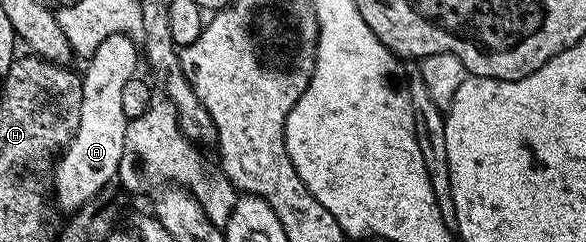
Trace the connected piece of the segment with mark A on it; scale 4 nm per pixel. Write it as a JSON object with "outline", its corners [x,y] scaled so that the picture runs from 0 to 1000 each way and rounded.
{"outline":[[[201,136],[200,145],[183,149],[179,169],[169,182],[160,215],[150,240],[150,269],[140,298],[140,417],[138,417],[138,492],[133,500],[133,537],[128,545],[121,587],[109,632],[102,645],[104,665],[96,669],[90,698],[87,756],[90,798],[101,810],[101,847],[113,872],[126,872],[137,847],[152,826],[159,806],[166,806],[174,781],[184,777],[184,764],[201,727],[205,674],[213,657],[215,616],[213,558],[217,554],[217,479],[208,455],[208,364],[213,360],[220,326],[232,314],[234,236],[237,252],[235,190],[218,140]]]}

